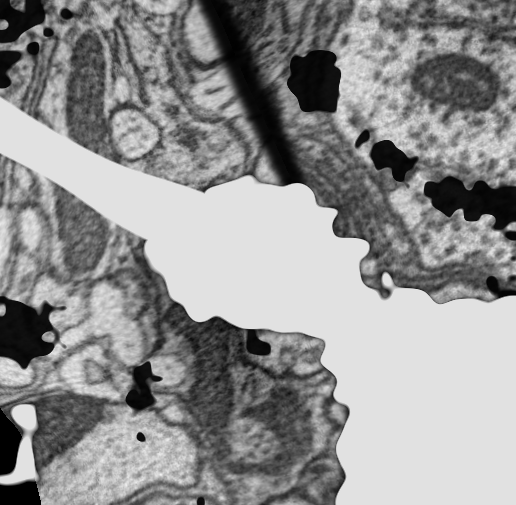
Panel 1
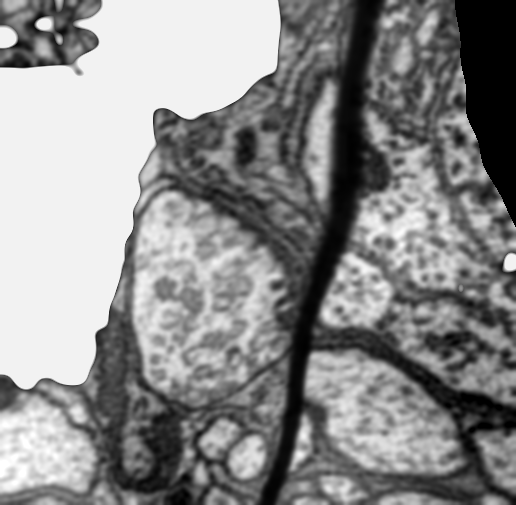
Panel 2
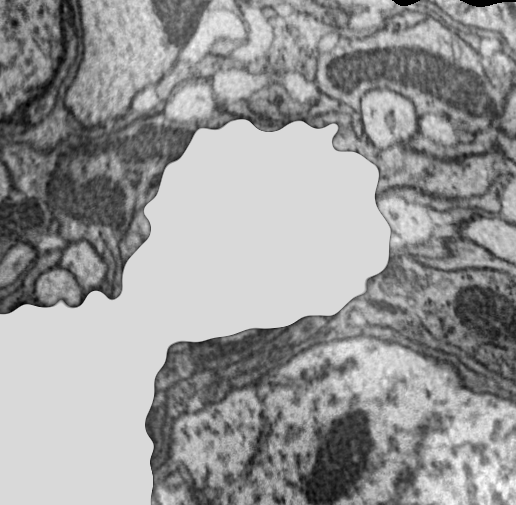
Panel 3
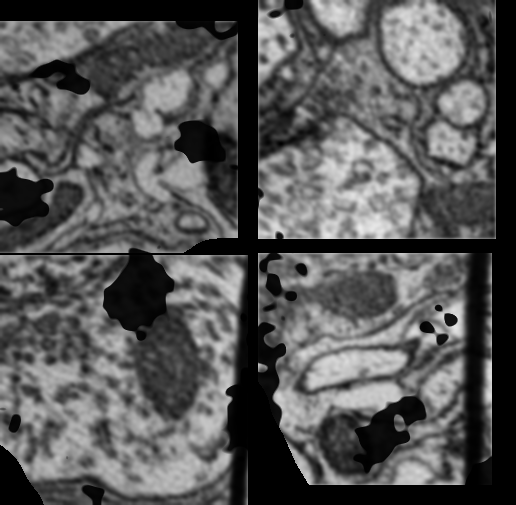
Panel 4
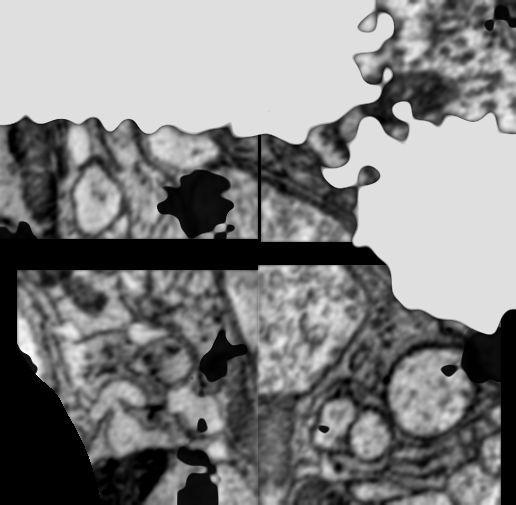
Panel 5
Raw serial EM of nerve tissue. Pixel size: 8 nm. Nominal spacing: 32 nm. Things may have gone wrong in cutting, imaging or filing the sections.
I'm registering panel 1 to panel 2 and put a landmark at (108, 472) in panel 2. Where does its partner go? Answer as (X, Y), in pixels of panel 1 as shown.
(214, 459)

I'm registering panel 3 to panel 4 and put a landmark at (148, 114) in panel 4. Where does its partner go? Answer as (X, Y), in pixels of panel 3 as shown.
(220, 95)

